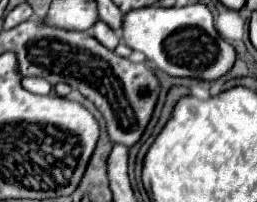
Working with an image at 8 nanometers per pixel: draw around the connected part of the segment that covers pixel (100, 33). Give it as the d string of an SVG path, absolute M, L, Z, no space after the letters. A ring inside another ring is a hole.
M95 22L95 26L89 30L105 48L109 48L109 50L113 50L117 44L119 44L119 36L117 36L117 32L115 30L111 30L111 26L107 26L105 22Z

